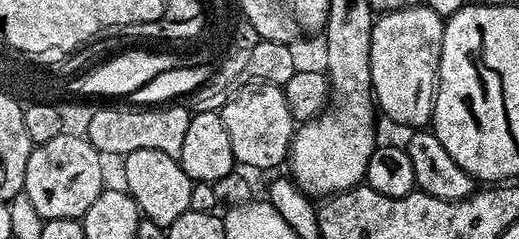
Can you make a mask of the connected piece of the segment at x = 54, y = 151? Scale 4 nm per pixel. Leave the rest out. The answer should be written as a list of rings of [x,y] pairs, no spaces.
[[[62,131],[49,141],[35,145],[31,157],[27,161],[26,176],[24,178],[24,194],[29,196],[31,205],[38,210],[39,215],[51,221],[59,218],[82,218],[95,199],[101,195],[103,184],[103,157],[88,141],[86,136],[73,135],[69,131]]]

